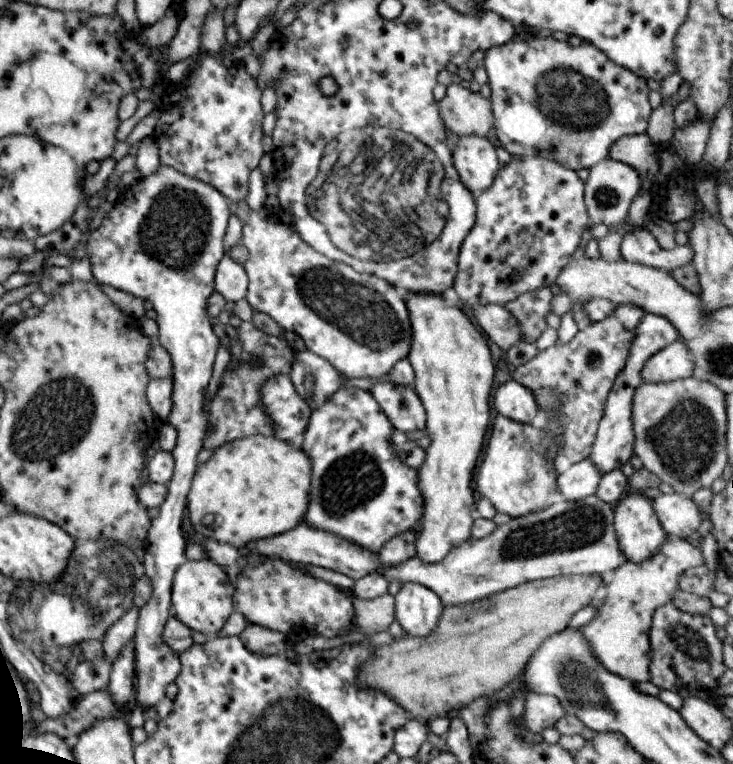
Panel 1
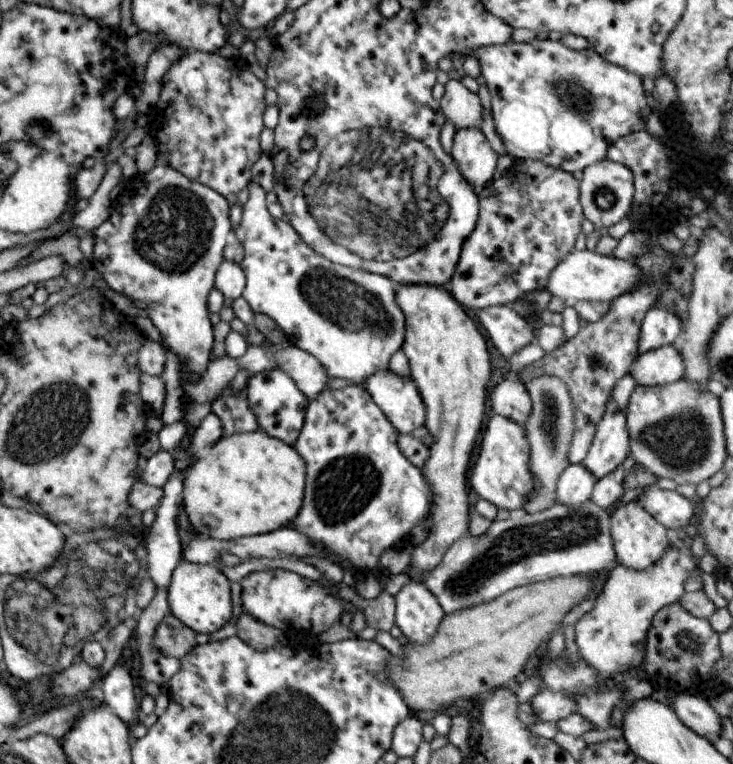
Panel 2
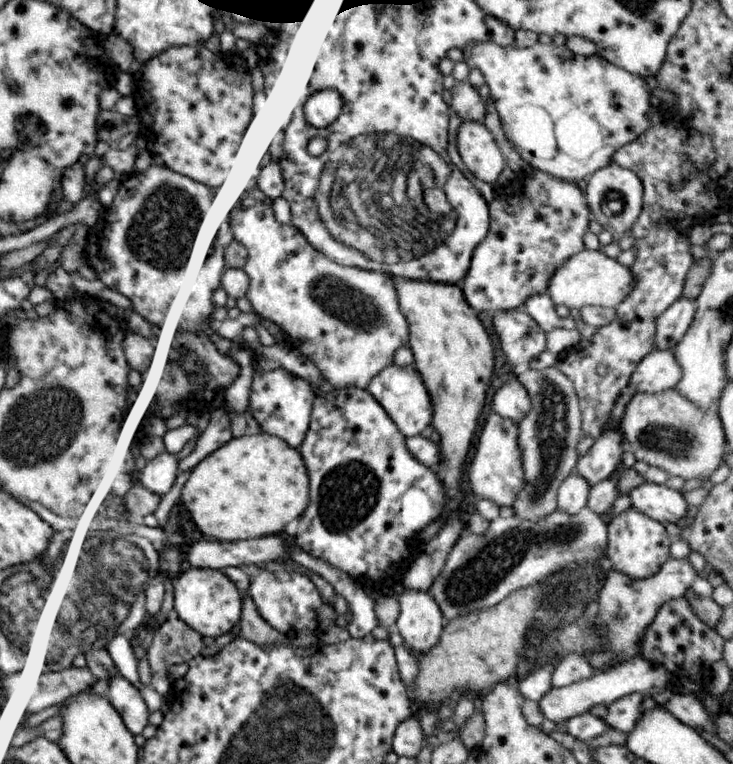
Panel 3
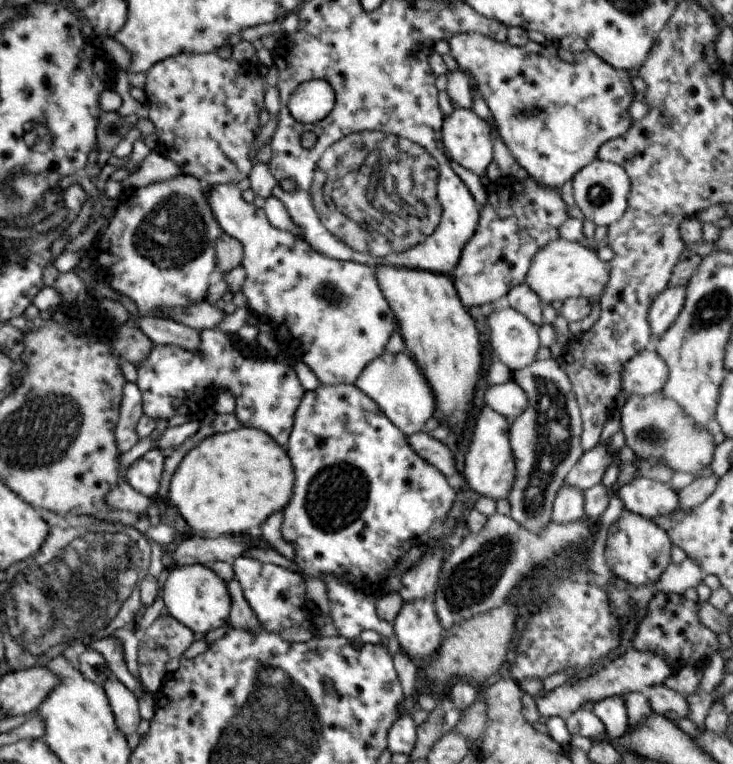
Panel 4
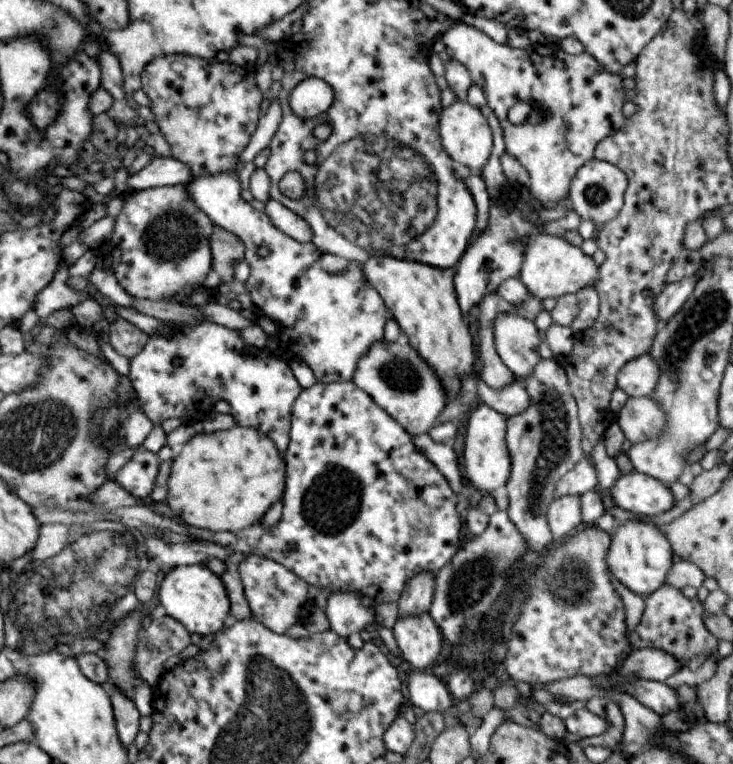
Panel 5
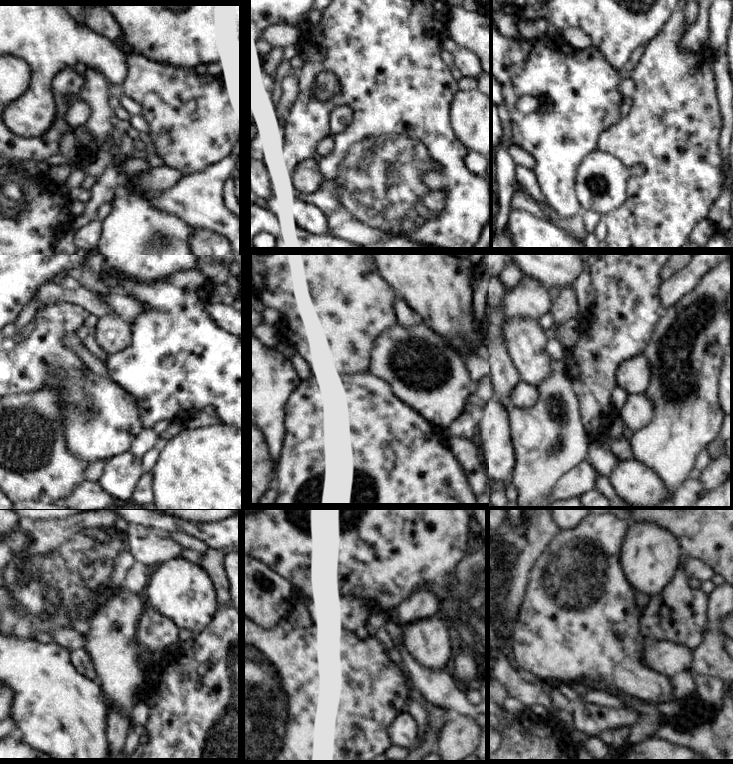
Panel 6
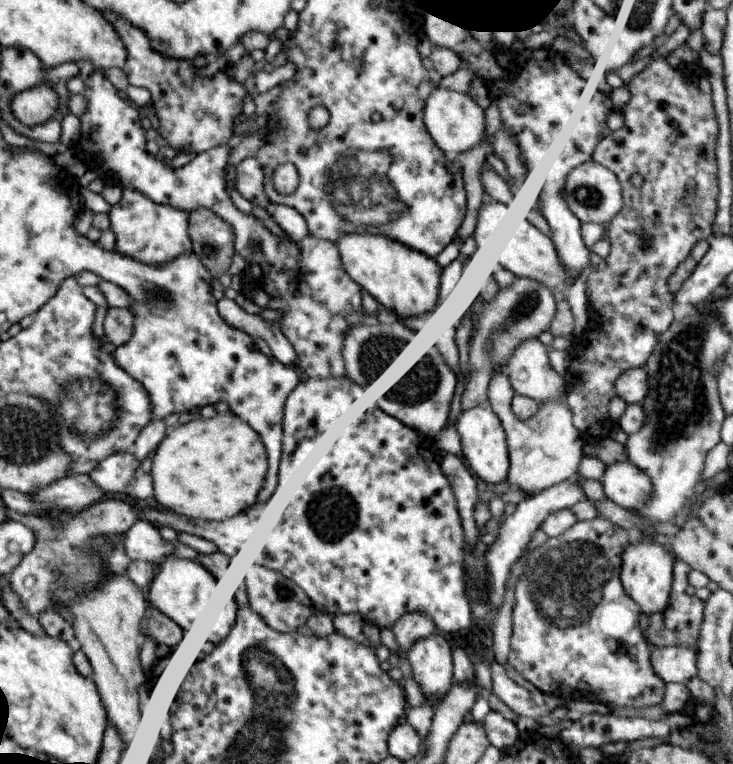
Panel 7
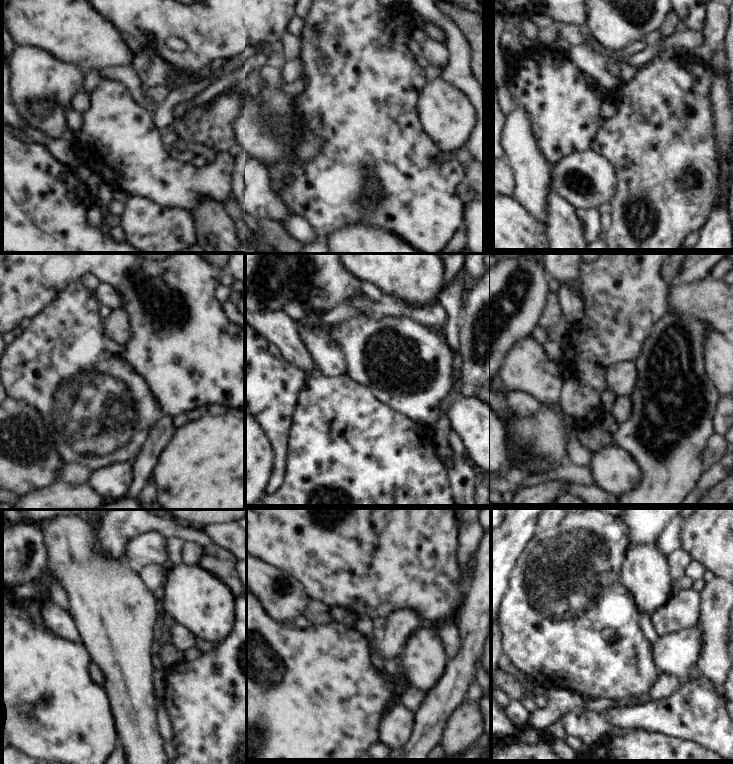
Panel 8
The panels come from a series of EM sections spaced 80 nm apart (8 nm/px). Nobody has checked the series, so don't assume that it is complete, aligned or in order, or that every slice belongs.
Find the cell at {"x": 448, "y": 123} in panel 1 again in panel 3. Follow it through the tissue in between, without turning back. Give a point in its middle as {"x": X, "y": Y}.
{"x": 466, "y": 103}

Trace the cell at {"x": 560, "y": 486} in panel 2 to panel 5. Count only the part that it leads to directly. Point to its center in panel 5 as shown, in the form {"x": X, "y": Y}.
{"x": 565, "y": 517}

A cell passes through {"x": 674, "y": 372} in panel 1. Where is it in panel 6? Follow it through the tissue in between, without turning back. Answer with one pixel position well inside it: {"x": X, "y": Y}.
{"x": 633, "y": 376}

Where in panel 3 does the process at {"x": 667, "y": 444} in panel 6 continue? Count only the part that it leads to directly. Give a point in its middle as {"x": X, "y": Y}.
{"x": 732, "y": 295}

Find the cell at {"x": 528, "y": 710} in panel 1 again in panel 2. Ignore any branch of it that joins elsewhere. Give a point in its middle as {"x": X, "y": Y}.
{"x": 551, "y": 706}

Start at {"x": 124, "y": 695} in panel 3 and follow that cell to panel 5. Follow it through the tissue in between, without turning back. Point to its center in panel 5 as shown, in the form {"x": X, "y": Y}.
{"x": 127, "y": 716}

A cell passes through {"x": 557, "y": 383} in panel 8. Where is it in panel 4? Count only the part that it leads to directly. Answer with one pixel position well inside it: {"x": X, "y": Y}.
{"x": 514, "y": 338}

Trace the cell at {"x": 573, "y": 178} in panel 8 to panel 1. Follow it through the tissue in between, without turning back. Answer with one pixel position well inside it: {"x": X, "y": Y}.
{"x": 612, "y": 185}

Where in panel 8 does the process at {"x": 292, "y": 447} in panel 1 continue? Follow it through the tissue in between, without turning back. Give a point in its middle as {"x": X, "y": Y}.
{"x": 215, "y": 468}

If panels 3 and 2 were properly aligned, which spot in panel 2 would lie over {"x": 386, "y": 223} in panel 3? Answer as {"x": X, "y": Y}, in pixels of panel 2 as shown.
{"x": 377, "y": 219}

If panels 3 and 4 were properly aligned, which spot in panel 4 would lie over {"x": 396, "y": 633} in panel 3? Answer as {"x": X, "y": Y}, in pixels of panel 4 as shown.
{"x": 393, "y": 632}

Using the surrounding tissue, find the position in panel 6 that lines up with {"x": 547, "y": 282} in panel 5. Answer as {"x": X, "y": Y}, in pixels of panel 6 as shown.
{"x": 551, "y": 277}

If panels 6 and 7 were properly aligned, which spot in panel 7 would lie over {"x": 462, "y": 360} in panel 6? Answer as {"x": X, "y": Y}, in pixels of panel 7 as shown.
{"x": 448, "y": 372}

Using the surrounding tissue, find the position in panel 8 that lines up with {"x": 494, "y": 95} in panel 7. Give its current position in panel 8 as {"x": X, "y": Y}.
{"x": 503, "y": 90}

